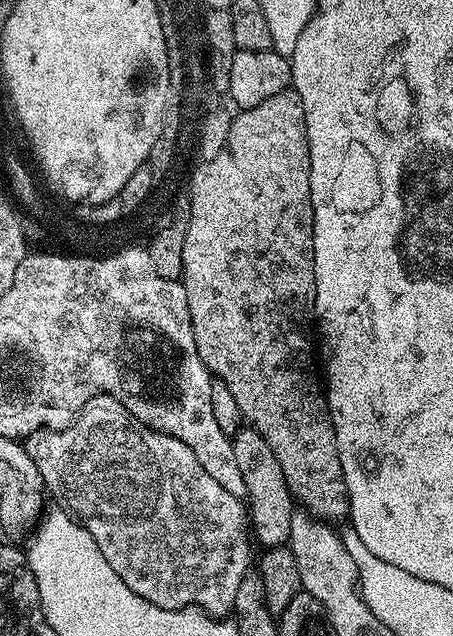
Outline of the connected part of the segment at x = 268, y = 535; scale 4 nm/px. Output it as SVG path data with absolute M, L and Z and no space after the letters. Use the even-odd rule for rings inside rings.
M250 426L240 428L231 445L237 458L237 467L241 469L241 478L245 478L245 507L249 513L249 528L254 539L259 539L264 549L286 545L291 538L293 497L285 482L281 462L277 462L277 454L273 454L269 442L265 442L265 438L261 438L261 434L257 434L257 430Z

